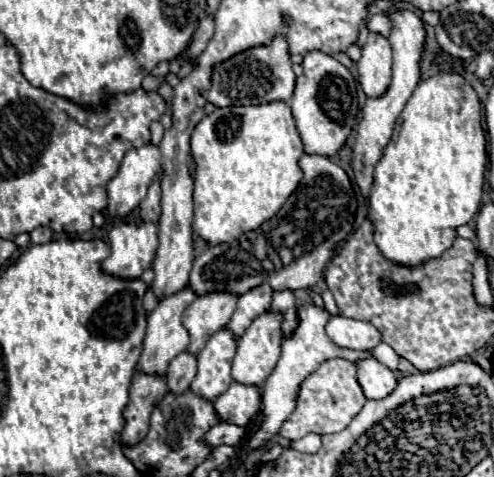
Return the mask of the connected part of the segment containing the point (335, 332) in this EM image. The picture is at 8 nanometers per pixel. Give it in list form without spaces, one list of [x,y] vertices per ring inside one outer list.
[[[343,315],[331,317],[325,331],[335,345],[347,349],[375,349],[381,343],[381,333],[371,323],[349,319]]]

